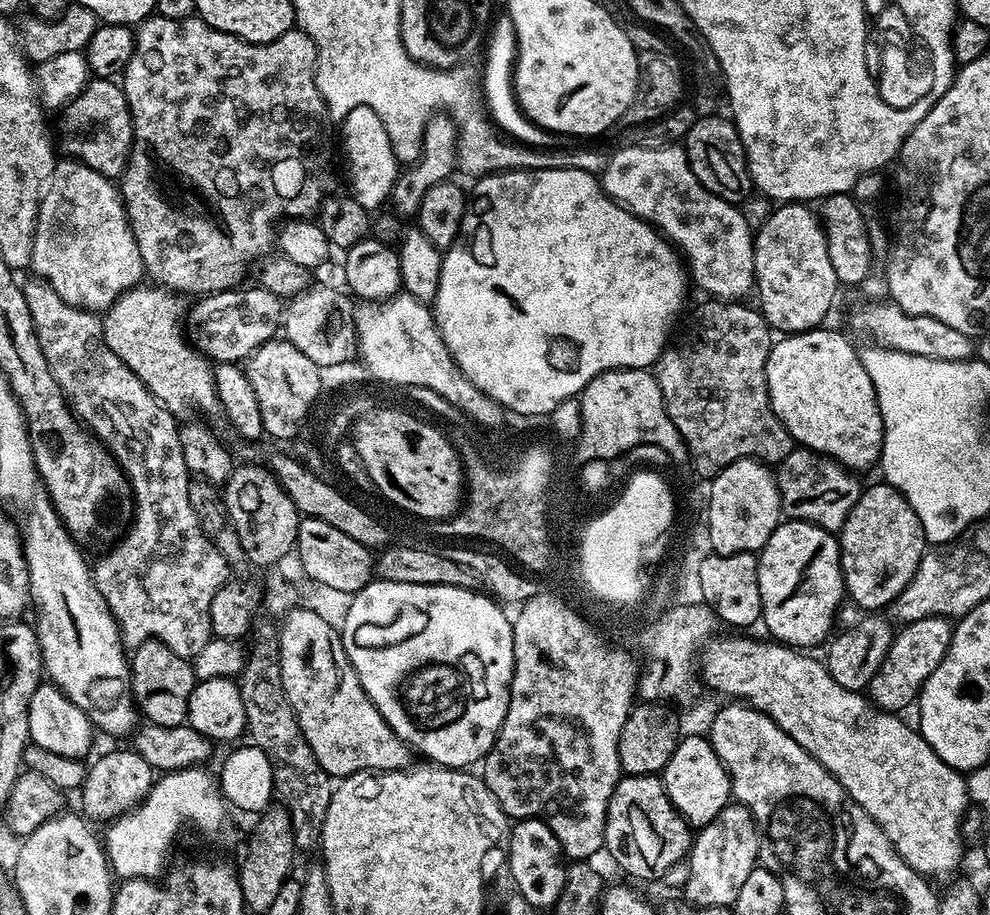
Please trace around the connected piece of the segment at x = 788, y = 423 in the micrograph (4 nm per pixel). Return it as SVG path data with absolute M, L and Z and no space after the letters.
M821 326L777 339L766 362L766 378L774 414L786 426L797 445L827 456L849 470L875 469L879 465L884 441L884 419L878 406L874 382L870 382L870 374L866 366L862 366L858 348L842 333L831 332L828 326Z

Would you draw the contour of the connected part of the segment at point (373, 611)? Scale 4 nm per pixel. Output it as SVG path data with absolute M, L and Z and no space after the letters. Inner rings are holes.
M376 578L362 591L351 597L352 605L349 606L348 613L344 616L344 628L342 624L344 649L362 682L362 690L366 690L370 702L378 706L378 712L382 714L382 718L386 718L390 730L394 730L394 734L398 734L398 738L402 738L402 742L406 742L413 753L420 755L421 752L424 755L421 757L425 761L461 770L468 770L479 765L494 746L498 730L506 718L512 689L512 671L514 670L512 620L491 595L476 591L472 588L459 588L458 586L418 586L410 582L390 582Z

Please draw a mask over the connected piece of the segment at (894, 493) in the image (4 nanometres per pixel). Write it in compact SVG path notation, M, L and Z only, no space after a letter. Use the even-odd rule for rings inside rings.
M883 482L869 488L867 485L861 491L839 530L838 539L844 590L849 601L852 599L864 608L860 610L887 609L906 590L926 551L922 522L918 522L914 506L894 486Z

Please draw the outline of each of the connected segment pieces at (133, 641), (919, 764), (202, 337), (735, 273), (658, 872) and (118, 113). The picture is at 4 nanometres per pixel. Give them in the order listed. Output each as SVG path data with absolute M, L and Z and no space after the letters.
M39 278L31 279L28 281L25 279L22 287L26 294L26 306L30 306L30 318L34 318L34 330L38 334L38 342L42 346L42 354L46 354L46 362L50 366L58 386L64 392L73 413L87 425L92 435L112 453L117 464L123 468L125 476L128 477L128 481L132 484L134 519L131 521L130 527L125 531L123 537L117 539L109 547L113 548L97 564L93 563L91 565L92 581L98 586L102 598L106 598L106 602L110 606L116 625L120 628L120 639L124 641L125 649L134 650L144 640L155 638L161 640L166 646L170 646L170 650L174 650L174 654L194 658L202 650L202 646L206 646L206 642L213 639L212 627L210 626L210 602L214 602L214 594L218 594L218 590L222 585L228 583L230 569L226 558L212 545L210 538L204 532L198 520L198 514L190 502L190 494L188 493L190 473L186 466L186 458L182 458L182 442L180 441L177 417L169 412L163 404L159 404L156 401L154 394L150 394L150 390L146 390L143 382L132 373L130 366L126 366L122 362L122 358L118 358L118 354L114 354L114 350L110 350L105 346L104 326L101 317L97 313L87 312L85 308L70 306L43 280Z
M740 634L728 635L732 636L709 639L701 649L698 668L703 685L769 716L848 791L849 798L862 806L866 815L884 831L906 866L933 881L951 881L964 856L960 823L970 805L967 779L955 768L946 766L913 725L911 728L906 721L899 720L902 719L899 715L880 711L864 692L851 692L839 686L821 659L818 661L809 653L774 640L760 642L742 638Z
M259 286L248 288L245 292L240 291L209 292L207 296L199 297L195 301L196 305L193 308L191 305L186 312L187 339L216 364L240 364L247 361L257 348L262 347L267 340L273 339L282 328L285 305L281 297Z
M679 143L664 144L661 148L651 148L648 144L632 144L629 148L620 148L613 156L607 157L602 173L602 187L604 193L616 203L621 204L623 208L630 209L638 218L645 220L647 224L652 225L657 229L661 236L668 241L669 245L675 246L681 257L686 261L686 267L690 273L690 280L693 285L696 284L705 293L708 298L715 298L717 300L731 300L733 302L743 301L744 296L752 296L754 292L754 285L756 282L756 271L754 270L754 228L749 224L748 217L737 205L726 202L722 198L718 198L718 194L714 194L710 190L706 190L706 186L702 186L702 182L698 182L698 178L694 174L694 170L688 161L688 153L684 151Z
M621 775L606 814L604 848L626 875L636 880L659 881L674 862L687 857L693 839L693 829L670 802L659 775Z
M92 78L89 79L88 85L82 90L82 94L78 94L78 98L74 98L68 104L64 105L62 111L59 113L60 116L60 142L58 138L59 151L65 152L65 157L75 158L79 163L90 166L94 170L98 170L103 176L109 178L119 178L123 176L125 168L128 166L128 153L132 150L132 115L128 109L128 103L126 102L126 94L124 93L123 87L115 79L112 78Z

